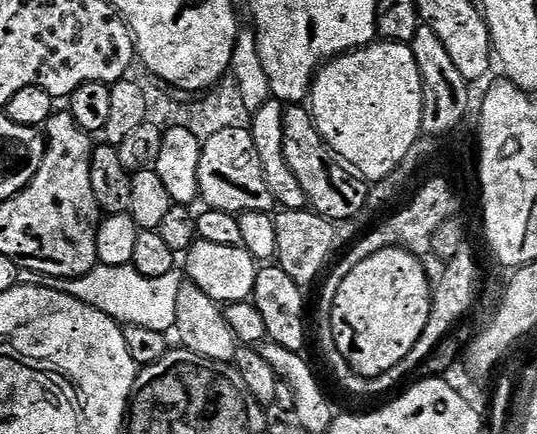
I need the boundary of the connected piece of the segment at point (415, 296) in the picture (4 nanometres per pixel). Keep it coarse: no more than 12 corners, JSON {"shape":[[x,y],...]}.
{"shape":[[387,246],[330,299],[338,352],[373,378],[406,360],[432,311],[413,251]]}

